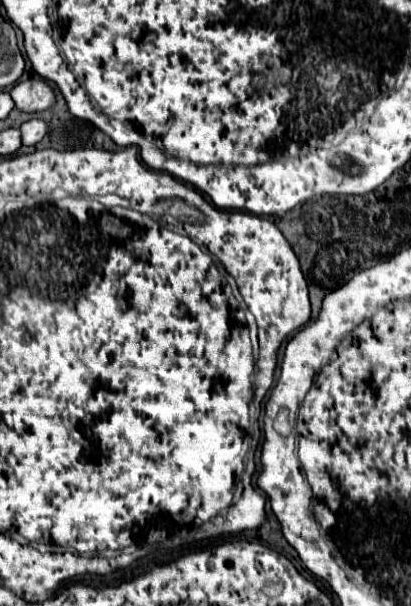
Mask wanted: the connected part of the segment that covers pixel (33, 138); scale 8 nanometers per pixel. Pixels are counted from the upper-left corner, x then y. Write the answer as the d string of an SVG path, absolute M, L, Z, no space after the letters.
M29 119L19 127L19 131L21 131L23 145L37 145L43 139L43 135L47 133L47 125L41 119Z

